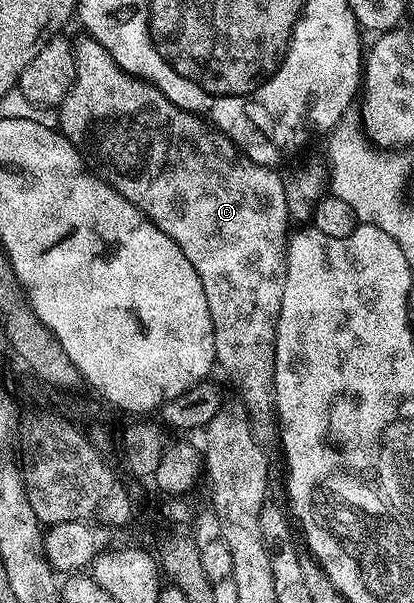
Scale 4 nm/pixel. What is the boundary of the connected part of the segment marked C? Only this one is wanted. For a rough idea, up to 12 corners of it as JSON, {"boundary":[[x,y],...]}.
{"boundary":[[88,37],[59,130],[195,265],[276,438],[285,181]]}

